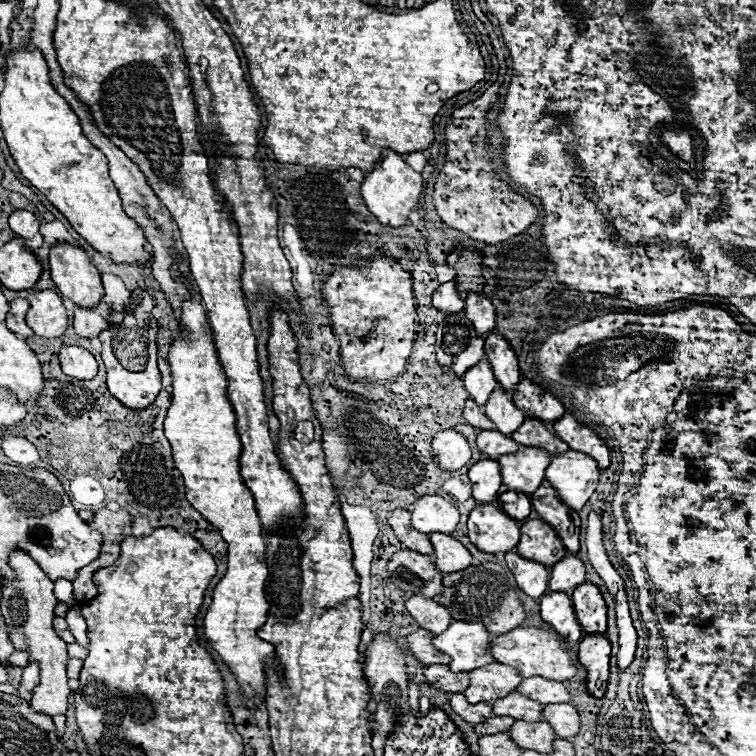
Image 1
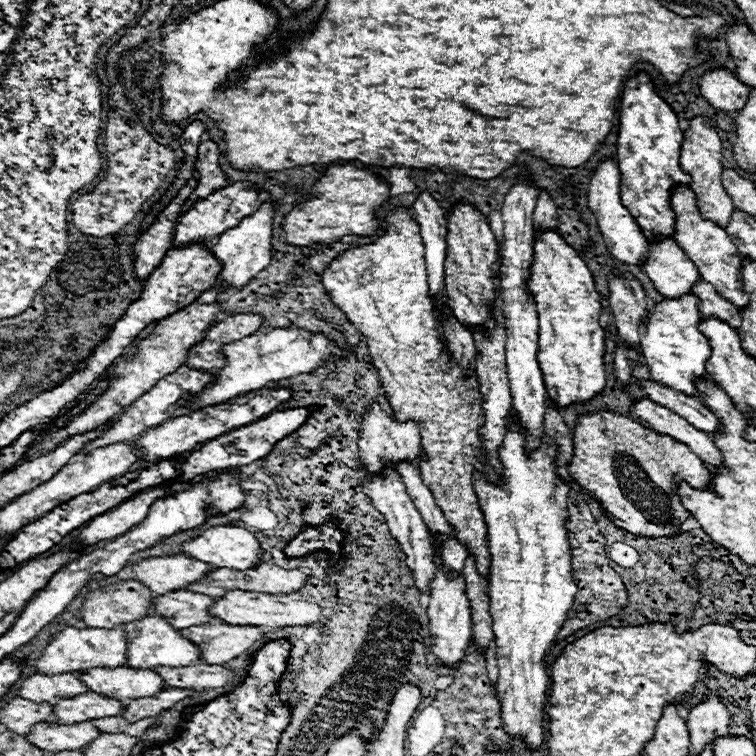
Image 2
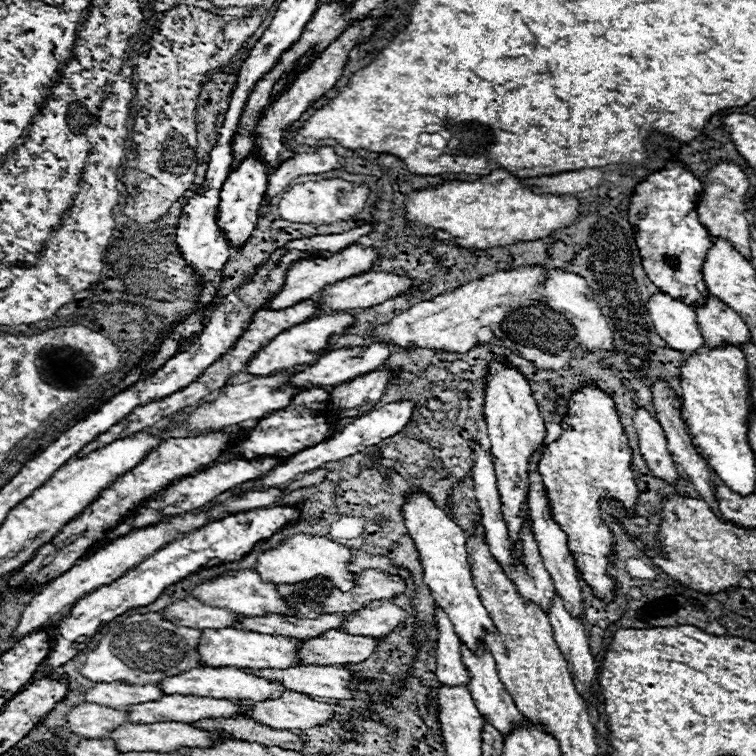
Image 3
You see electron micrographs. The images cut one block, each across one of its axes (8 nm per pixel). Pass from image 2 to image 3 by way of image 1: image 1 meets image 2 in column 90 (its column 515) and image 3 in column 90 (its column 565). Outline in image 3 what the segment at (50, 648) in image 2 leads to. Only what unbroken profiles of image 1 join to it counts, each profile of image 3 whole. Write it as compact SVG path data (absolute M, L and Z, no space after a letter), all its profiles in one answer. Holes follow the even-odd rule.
M160 614L126 616L114 626L108 626L94 650L88 650L80 674L92 682L158 682L166 676L176 676L184 670L200 666L196 644L200 630L174 626Z

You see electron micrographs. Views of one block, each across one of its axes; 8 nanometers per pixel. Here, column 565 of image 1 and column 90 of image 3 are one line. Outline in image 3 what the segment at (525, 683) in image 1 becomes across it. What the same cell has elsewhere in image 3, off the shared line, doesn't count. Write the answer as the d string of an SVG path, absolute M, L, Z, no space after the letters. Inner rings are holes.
M96 682L86 690L86 702L96 702L100 706L124 708L130 704L150 702L164 696L164 692L154 684L126 684L126 682Z

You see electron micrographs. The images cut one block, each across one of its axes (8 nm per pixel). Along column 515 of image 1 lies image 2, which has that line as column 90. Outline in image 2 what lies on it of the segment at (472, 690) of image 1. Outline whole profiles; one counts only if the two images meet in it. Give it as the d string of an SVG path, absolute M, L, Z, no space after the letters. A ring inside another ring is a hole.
M124 666L90 668L86 672L76 672L76 676L88 686L88 690L114 700L148 698L164 690L164 684L154 670L134 670Z

